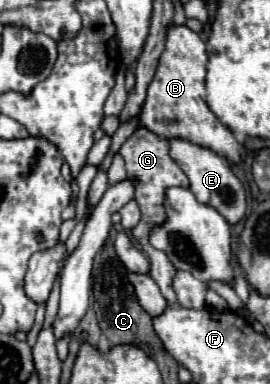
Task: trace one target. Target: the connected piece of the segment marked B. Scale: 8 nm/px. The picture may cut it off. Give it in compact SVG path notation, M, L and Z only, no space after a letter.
M171 26L167 30L165 52L159 60L157 74L147 90L147 100L141 108L141 124L151 132L167 138L189 140L197 146L209 148L223 156L229 164L241 164L245 146L237 142L229 128L225 128L203 100L207 74L207 44L187 26Z

